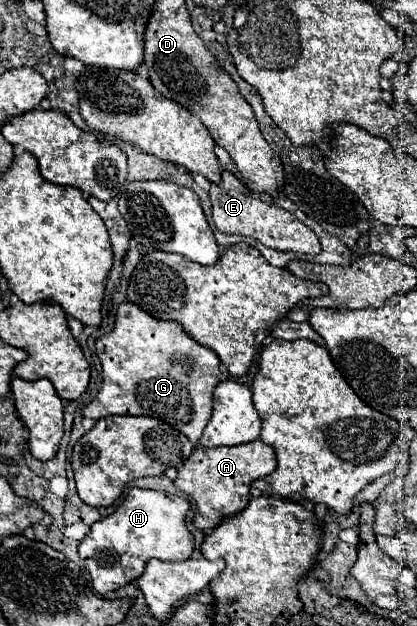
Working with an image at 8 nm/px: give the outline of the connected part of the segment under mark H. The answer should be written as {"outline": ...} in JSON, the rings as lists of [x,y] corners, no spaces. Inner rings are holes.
{"outline":[[[130,489],[118,509],[106,519],[96,521],[78,545],[78,553],[86,561],[96,593],[104,595],[116,591],[138,579],[146,561],[152,557],[162,561],[188,559],[194,549],[194,537],[184,521],[188,509],[190,503],[184,497],[170,497],[164,491],[152,489]]]}

